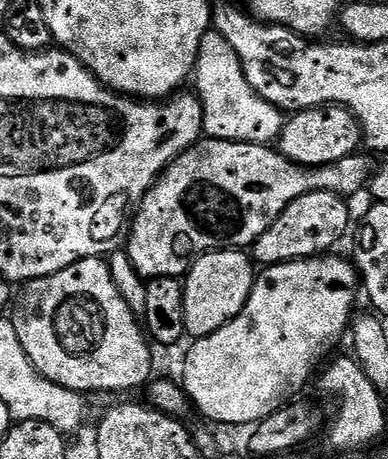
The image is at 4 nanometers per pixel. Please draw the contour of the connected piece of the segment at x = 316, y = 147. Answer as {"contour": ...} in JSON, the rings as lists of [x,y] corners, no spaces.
{"contour":[[[315,106],[312,110],[297,110],[285,121],[278,139],[280,153],[303,166],[334,164],[357,153],[361,146],[360,122],[347,106]]]}

